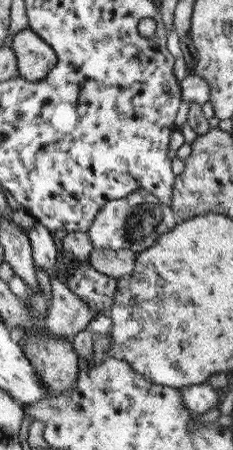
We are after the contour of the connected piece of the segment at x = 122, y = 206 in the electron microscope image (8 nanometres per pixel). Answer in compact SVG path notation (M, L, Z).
M138 189L124 198L112 200L96 214L93 224L87 231L94 249L129 249L135 254L143 252L156 243L156 240L170 231L176 222L171 207L161 206L161 201L151 192Z

